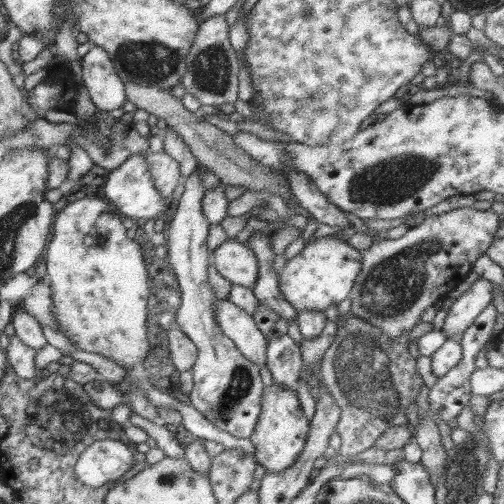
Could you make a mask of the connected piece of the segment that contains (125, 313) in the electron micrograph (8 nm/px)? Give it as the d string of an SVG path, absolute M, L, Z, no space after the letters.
M80 198L75 202L69 203L54 220L54 229L52 232L52 240L46 250L46 280L52 287L52 304L53 313L55 319L61 328L63 328L63 334L73 342L79 350L85 350L88 352L94 352L94 354L102 354L114 360L118 366L122 366L124 370L136 370L141 369L144 359L148 354L150 343L146 336L146 318L148 318L148 310L146 310L146 302L148 302L148 271L144 262L141 245L132 239L128 234L129 232L124 227L121 214L118 214L118 210L110 205L105 198Z

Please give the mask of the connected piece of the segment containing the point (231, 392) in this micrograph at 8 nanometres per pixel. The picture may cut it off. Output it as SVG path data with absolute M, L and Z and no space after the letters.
M196 168L186 180L186 188L179 199L176 214L164 231L168 247L166 257L182 292L181 305L176 313L177 326L197 346L197 359L191 368L193 389L188 396L191 405L216 428L236 438L249 438L254 434L261 413L265 384L262 382L259 366L244 358L234 342L222 332L215 315L217 297L208 278L211 262L211 251L206 245L209 222L204 217L201 206L204 194L200 169Z

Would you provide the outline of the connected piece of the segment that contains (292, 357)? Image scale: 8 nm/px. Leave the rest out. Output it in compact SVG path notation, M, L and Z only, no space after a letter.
M287 334L267 341L266 365L271 372L273 384L295 390L303 369L301 350Z

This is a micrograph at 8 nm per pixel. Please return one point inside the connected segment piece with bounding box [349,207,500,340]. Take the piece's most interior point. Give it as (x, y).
(400, 278)

